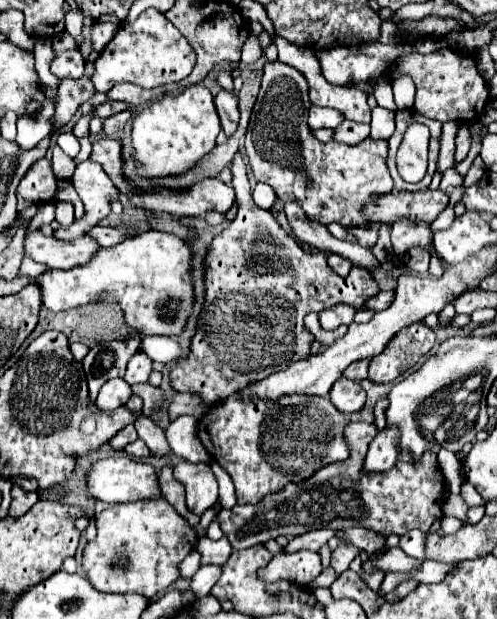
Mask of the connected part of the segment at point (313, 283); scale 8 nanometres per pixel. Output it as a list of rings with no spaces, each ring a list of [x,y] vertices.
[[[239,153],[233,157],[233,187],[237,193],[239,211],[235,221],[227,225],[219,237],[215,237],[207,253],[205,309],[199,317],[199,327],[191,345],[191,353],[189,357],[179,359],[171,369],[171,385],[177,391],[199,393],[205,403],[225,399],[237,389],[245,387],[245,383],[251,383],[253,379],[263,379],[265,375],[281,371],[289,367],[289,363],[307,357],[313,343],[311,333],[303,325],[307,313],[323,311],[337,303],[349,303],[361,309],[363,301],[377,293],[377,283],[371,277],[371,271],[353,267],[353,271],[345,279],[339,277],[331,271],[331,267],[327,265],[327,257],[323,257],[321,251],[305,253],[301,245],[283,231],[283,227],[273,219],[269,211],[259,209],[253,203],[245,163]]]

